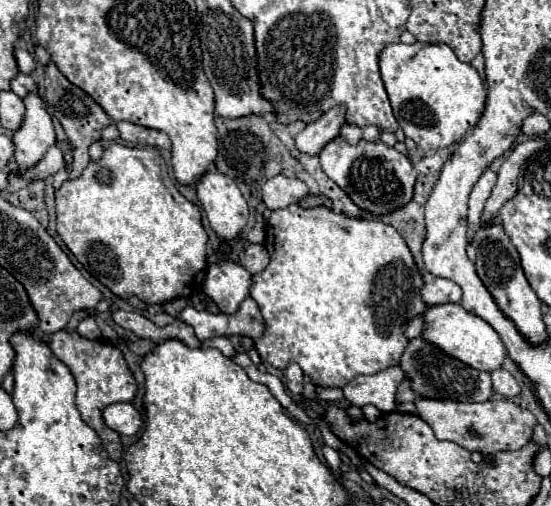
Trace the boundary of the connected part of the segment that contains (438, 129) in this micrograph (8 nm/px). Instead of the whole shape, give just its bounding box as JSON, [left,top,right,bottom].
[380,41,488,149]

